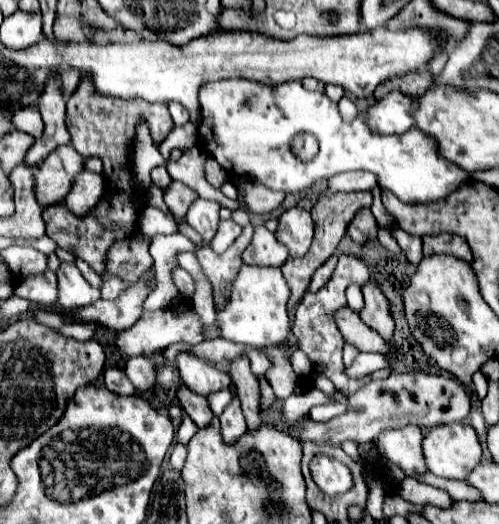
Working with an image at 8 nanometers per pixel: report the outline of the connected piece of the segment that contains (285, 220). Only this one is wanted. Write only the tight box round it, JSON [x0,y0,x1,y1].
[276,207,312,257]

